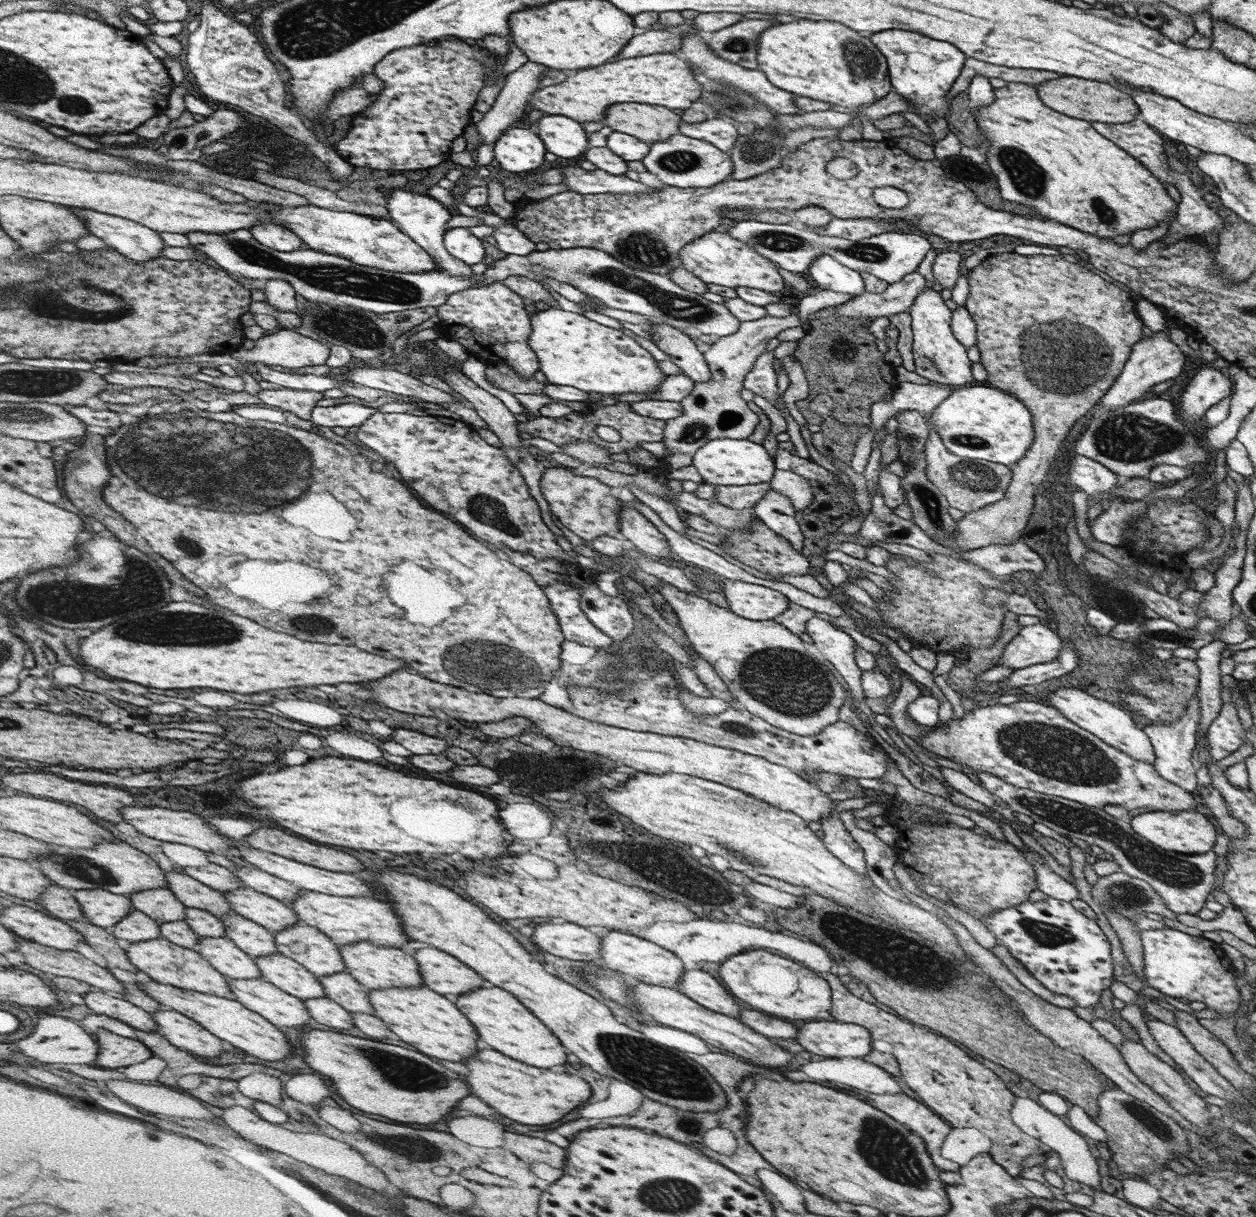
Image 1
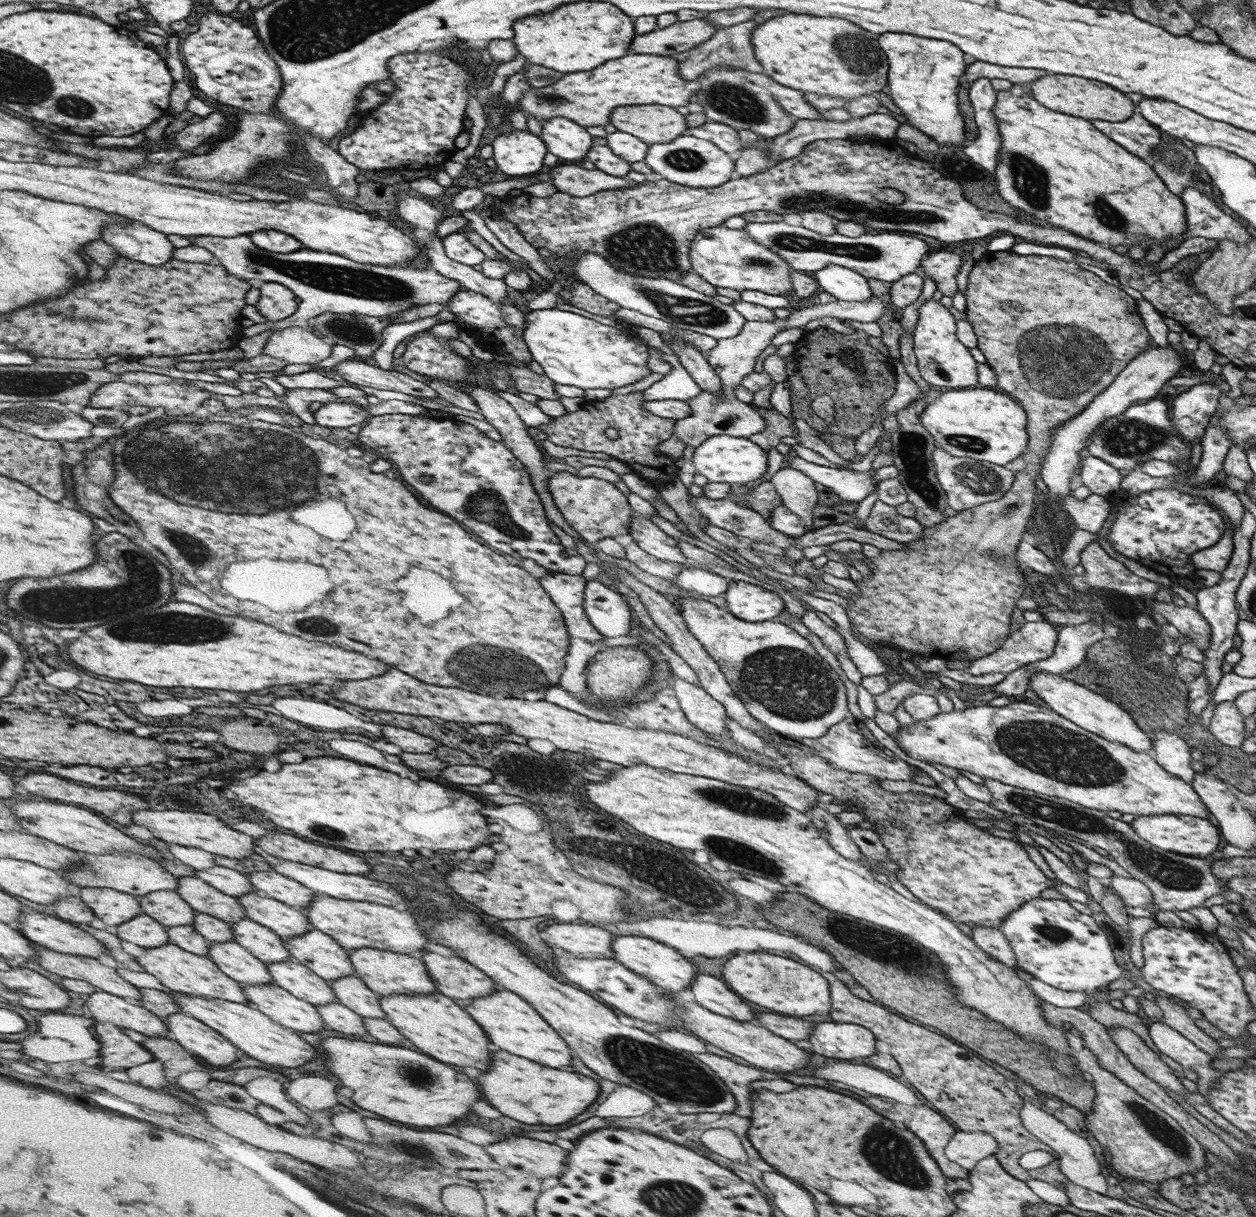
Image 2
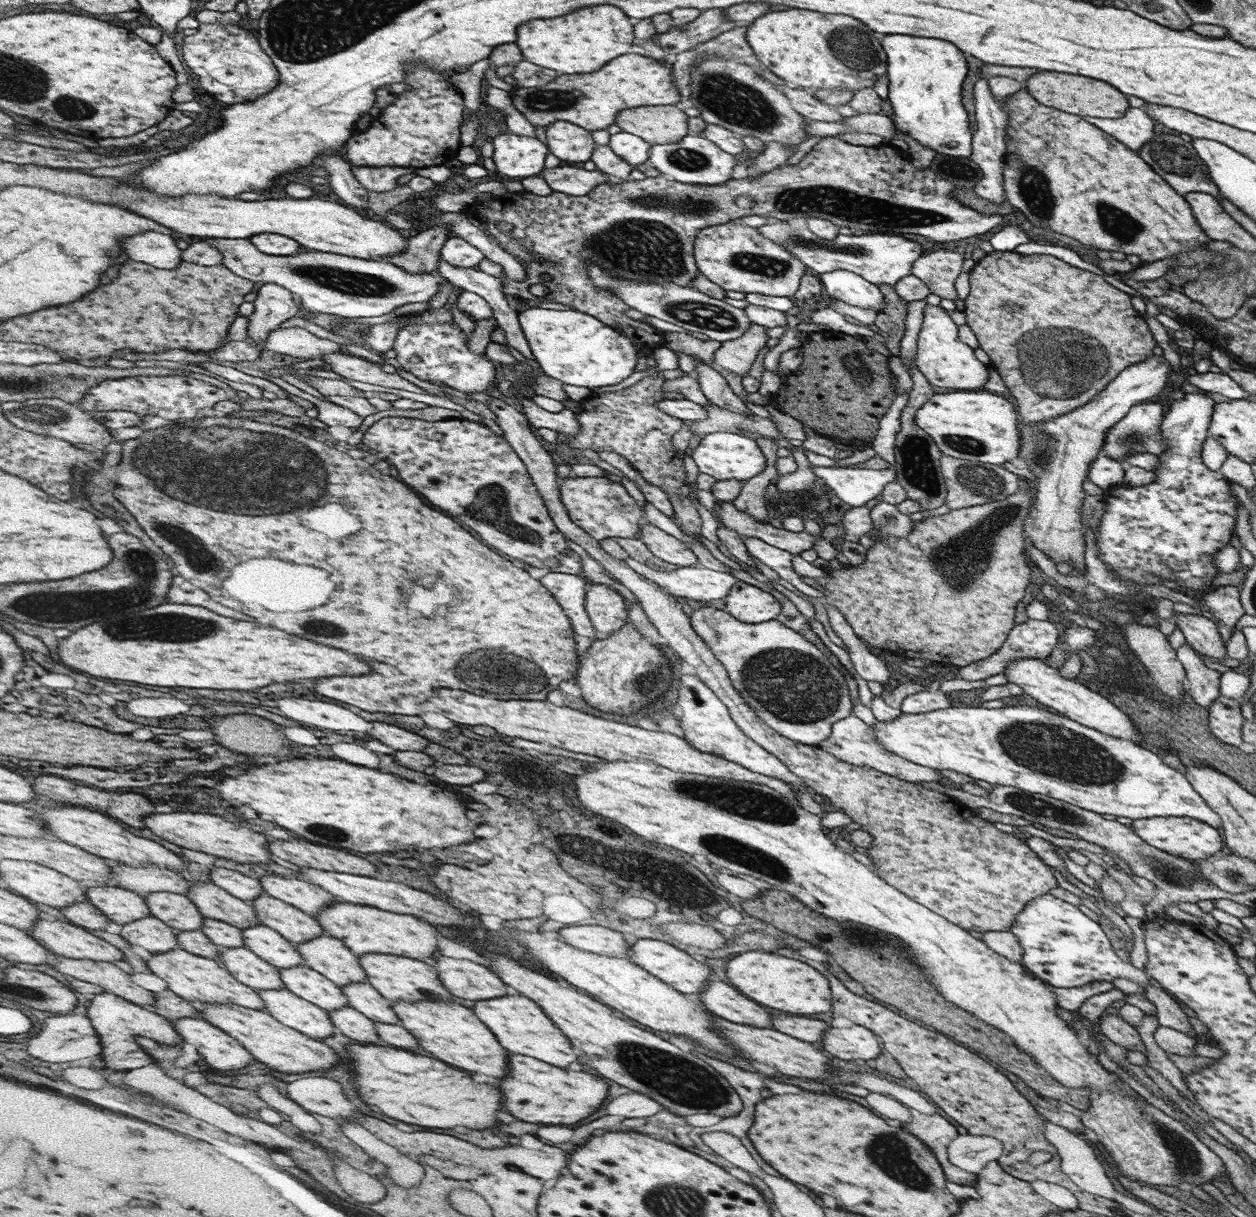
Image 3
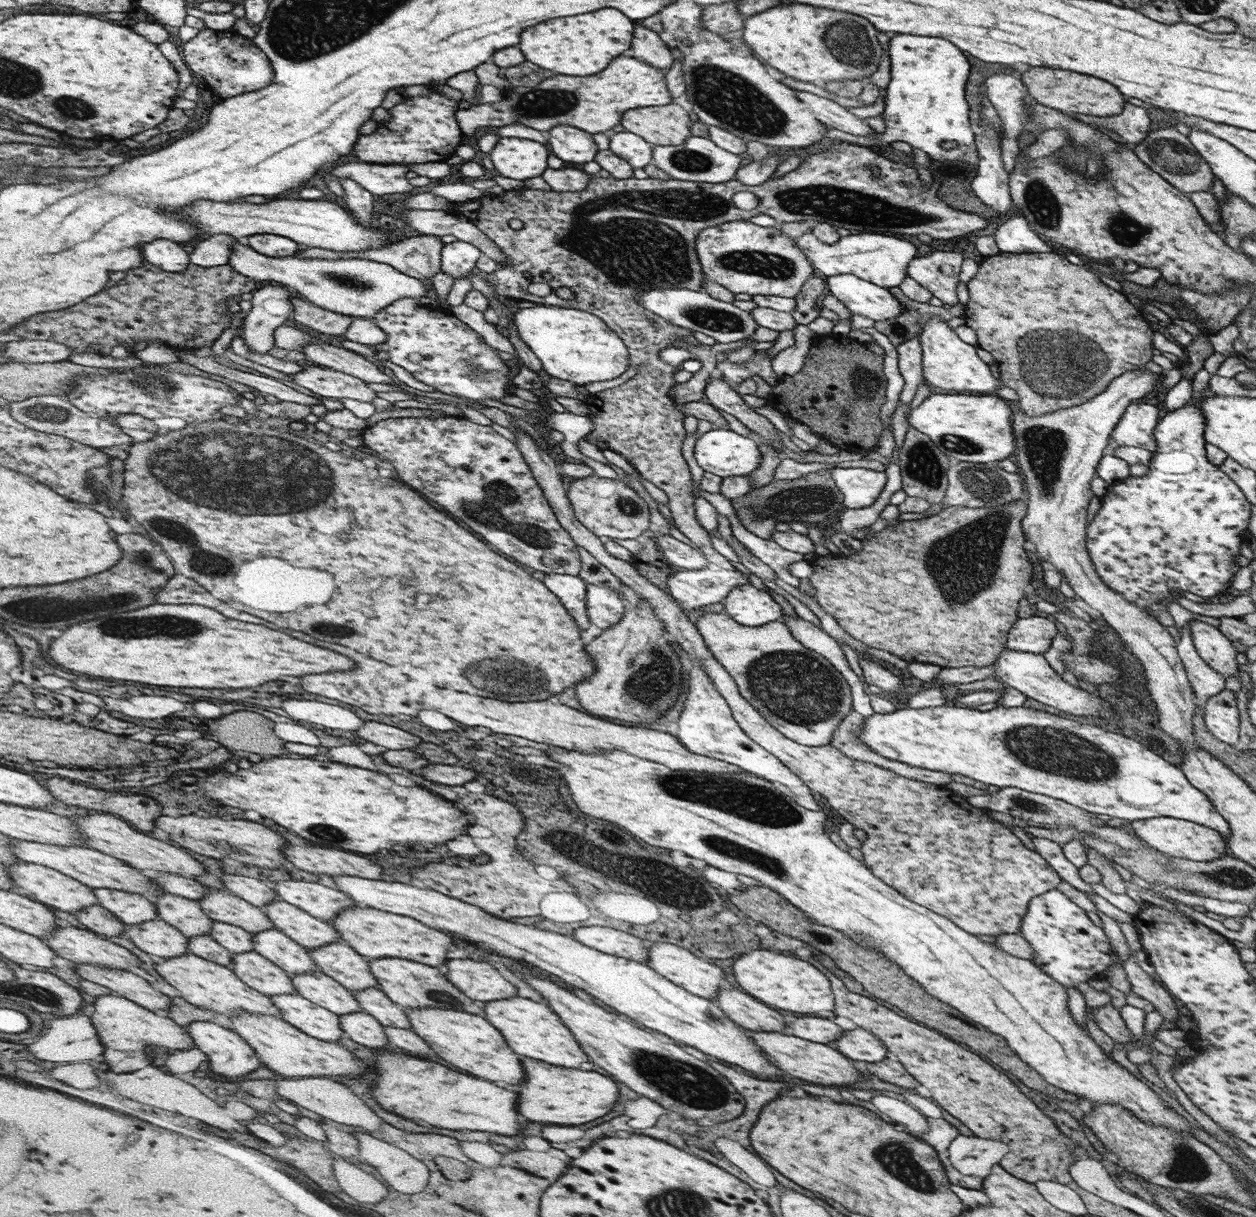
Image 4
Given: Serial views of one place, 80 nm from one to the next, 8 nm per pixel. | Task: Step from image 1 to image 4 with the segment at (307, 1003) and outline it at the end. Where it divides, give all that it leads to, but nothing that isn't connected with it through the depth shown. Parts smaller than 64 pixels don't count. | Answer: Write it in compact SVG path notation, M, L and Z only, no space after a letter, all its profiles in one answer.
M364 1011L339 1015L339 1023L346 1037L358 1044L371 1049L393 1049L384 1034L384 1025Z

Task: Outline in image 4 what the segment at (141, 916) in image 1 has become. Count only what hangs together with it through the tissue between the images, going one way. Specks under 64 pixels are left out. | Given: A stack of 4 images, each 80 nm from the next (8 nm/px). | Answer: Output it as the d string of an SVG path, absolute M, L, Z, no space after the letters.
M160 918L142 924L128 925L125 936L145 953L160 958L174 958L190 953L189 938Z

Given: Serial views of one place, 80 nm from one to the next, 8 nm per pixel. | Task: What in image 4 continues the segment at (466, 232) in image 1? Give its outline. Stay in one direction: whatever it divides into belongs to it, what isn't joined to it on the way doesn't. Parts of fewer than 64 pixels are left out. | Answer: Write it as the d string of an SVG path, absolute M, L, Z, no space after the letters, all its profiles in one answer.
M457 239L455 242L443 245L441 271L454 278L465 278L475 268L481 255L479 247Z

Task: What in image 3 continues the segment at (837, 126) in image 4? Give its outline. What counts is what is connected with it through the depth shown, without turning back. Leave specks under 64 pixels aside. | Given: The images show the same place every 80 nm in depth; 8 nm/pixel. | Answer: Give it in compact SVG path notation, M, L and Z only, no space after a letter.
M780 84L779 86L776 85L776 87L779 87L779 90L787 95L791 105L800 114L807 116L811 121L838 122L838 124L842 124L846 120L846 117L842 117L838 113L836 106L820 102L809 90L792 88L788 84Z

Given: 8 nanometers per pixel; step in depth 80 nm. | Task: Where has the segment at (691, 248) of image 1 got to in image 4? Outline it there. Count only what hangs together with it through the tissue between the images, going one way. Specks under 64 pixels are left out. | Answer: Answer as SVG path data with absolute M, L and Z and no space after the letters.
M748 219L704 229L697 238L695 248L706 278L734 294L794 298L806 279L814 276L814 267L795 238L772 226L758 226Z

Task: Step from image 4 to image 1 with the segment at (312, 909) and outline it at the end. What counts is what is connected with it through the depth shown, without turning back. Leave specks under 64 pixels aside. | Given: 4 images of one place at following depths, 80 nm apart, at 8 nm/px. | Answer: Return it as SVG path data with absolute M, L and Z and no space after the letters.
M253 866L238 867L233 873L244 886L271 895L272 898L282 902L293 901L303 891L302 888Z

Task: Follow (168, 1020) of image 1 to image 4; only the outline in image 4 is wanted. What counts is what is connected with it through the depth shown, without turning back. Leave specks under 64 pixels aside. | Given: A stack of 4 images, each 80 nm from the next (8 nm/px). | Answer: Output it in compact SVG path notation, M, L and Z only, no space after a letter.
M208 1021L184 1027L193 1044L206 1056L210 1070L226 1078L240 1078L264 1064L255 1050L234 1030Z

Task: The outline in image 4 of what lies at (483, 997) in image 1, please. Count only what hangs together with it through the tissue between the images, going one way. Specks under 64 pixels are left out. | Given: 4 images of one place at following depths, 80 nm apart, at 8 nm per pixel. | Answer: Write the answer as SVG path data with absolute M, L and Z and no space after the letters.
M518 995L486 1003L483 1017L491 1022L504 1038L508 1038L508 1046L512 1046L516 1054L552 1062L554 1066L564 1066L564 1068L578 1068L580 1064L586 1062L586 1054L578 1039L567 1026L564 1026L555 1011L544 1004L538 1004Z

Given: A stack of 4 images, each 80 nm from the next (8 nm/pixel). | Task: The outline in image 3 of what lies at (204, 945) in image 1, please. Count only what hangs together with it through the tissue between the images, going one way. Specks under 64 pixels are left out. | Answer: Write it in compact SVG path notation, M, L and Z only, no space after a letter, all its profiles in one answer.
M221 948L219 960L236 979L255 991L286 988L279 968L248 948Z

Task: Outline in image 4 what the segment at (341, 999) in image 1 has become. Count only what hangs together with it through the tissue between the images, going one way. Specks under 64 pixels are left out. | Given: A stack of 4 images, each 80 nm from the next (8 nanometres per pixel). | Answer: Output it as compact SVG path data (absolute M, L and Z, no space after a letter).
M376 987L352 992L360 1002L360 1008L373 1016L380 1024L394 1028L411 1029L405 1007L392 1002L383 990Z

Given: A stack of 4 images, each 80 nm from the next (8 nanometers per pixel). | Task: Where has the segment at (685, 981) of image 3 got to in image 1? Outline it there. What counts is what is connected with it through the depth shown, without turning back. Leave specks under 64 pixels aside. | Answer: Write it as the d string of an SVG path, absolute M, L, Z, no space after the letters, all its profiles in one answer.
M610 929L602 935L598 962L633 980L669 989L678 988L680 977L686 972L684 963L674 953L634 934L621 932L620 929Z

